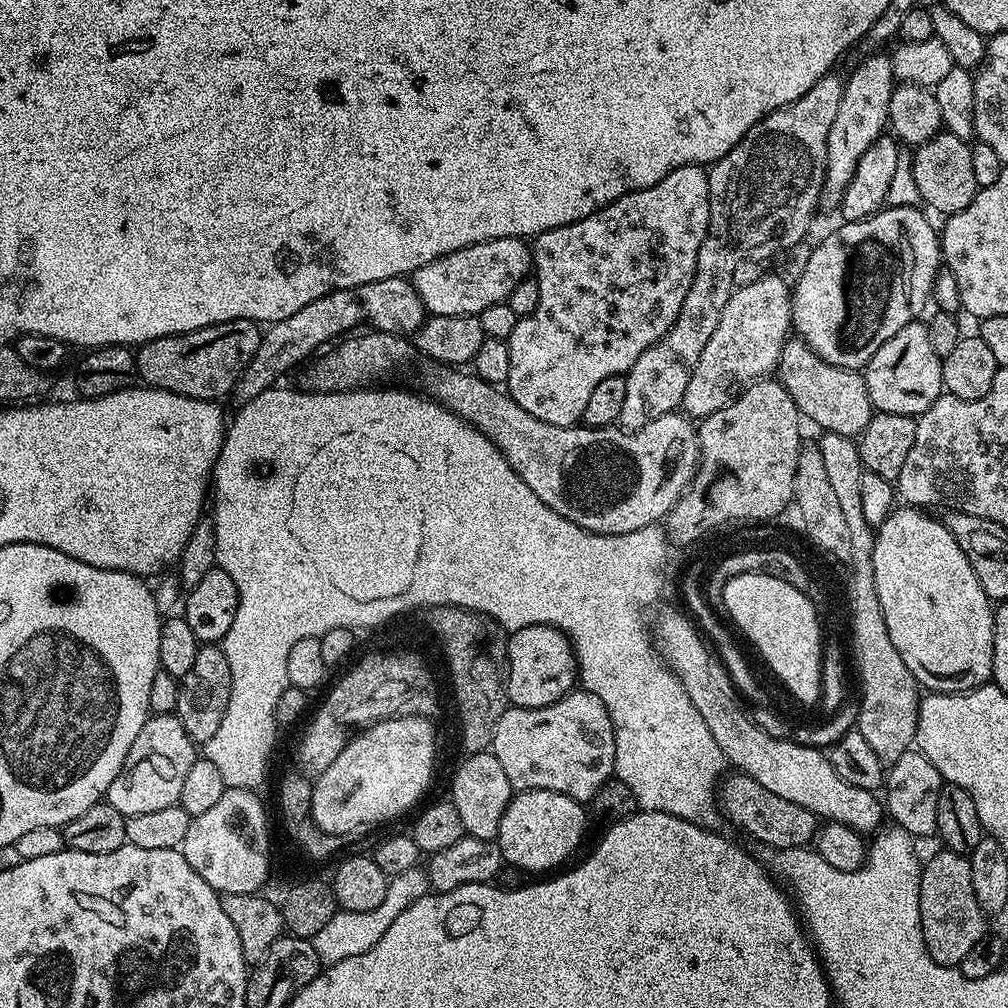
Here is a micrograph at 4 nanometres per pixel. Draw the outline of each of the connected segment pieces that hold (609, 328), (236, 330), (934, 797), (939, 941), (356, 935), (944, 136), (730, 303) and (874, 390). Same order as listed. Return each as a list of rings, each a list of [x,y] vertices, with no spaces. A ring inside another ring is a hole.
[[[691,164],[682,166],[662,182],[658,182],[649,188],[634,190],[626,193],[622,198],[610,202],[605,208],[600,208],[594,214],[582,218],[578,222],[570,222],[566,226],[558,226],[538,234],[531,245],[532,267],[534,279],[538,286],[538,306],[529,316],[519,317],[514,330],[508,335],[508,349],[510,350],[510,374],[506,391],[526,414],[534,414],[542,422],[550,422],[550,426],[566,426],[571,428],[582,421],[582,410],[586,410],[586,402],[590,402],[590,394],[598,387],[602,378],[627,374],[634,362],[642,355],[642,350],[654,346],[674,326],[678,318],[678,310],[682,310],[682,302],[686,298],[686,290],[690,290],[690,282],[694,282],[696,263],[698,262],[698,250],[702,246],[702,238],[708,229],[710,222],[710,186],[708,185],[708,173],[701,165]]]
[[[231,320],[221,324],[211,324],[193,332],[183,332],[181,336],[167,336],[147,340],[135,349],[137,377],[149,388],[161,388],[174,394],[189,396],[195,400],[223,401],[223,396],[233,391],[254,350],[258,350],[262,328],[255,320]]]
[[[909,750],[902,754],[887,769],[886,783],[882,788],[882,803],[890,820],[901,832],[908,832],[913,838],[937,835],[938,798],[946,781],[934,770],[934,762],[919,750]]]
[[[939,850],[923,861],[920,870],[920,921],[926,950],[934,962],[955,968],[966,958],[966,953],[986,935],[986,913],[974,898],[974,882],[970,882],[970,862],[967,855]]]
[[[417,866],[406,870],[406,874],[398,874],[389,879],[386,898],[382,898],[382,902],[379,906],[374,906],[374,910],[362,912],[337,910],[334,918],[330,918],[330,922],[326,922],[326,926],[322,926],[322,930],[318,930],[318,934],[310,938],[321,965],[337,964],[346,958],[366,954],[366,950],[374,946],[374,942],[378,942],[378,938],[382,938],[386,930],[390,930],[394,918],[398,918],[398,914],[402,914],[406,906],[410,906],[418,898],[429,895],[429,892],[428,873],[423,867]]]
[[[943,130],[933,140],[919,145],[911,153],[914,183],[918,186],[920,199],[925,205],[928,203],[934,211],[941,212],[941,217],[947,218],[953,216],[958,210],[966,210],[966,206],[970,206],[970,202],[976,197],[978,189],[974,182],[974,169],[970,162],[971,153],[969,141],[962,138],[954,138],[954,134]]]
[[[763,274],[756,282],[736,288],[728,297],[726,310],[722,310],[718,330],[714,330],[710,342],[706,342],[706,350],[702,350],[702,358],[698,358],[698,366],[694,366],[694,374],[690,374],[690,383],[686,385],[686,394],[682,394],[680,403],[683,415],[689,418],[703,418],[714,414],[734,399],[734,393],[741,386],[747,386],[775,373],[780,362],[782,346],[784,341],[789,339],[791,328],[792,298],[789,285],[784,285],[782,277]]]
[[[924,322],[902,326],[894,338],[882,342],[870,362],[864,365],[862,375],[876,412],[906,414],[918,418],[944,392],[942,358],[934,354],[928,325]]]

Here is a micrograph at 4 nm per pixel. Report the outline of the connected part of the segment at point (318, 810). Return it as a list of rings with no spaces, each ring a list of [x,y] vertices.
[[[402,716],[396,719],[378,721],[377,724],[370,724],[363,729],[359,734],[352,737],[349,743],[345,746],[338,758],[334,758],[334,762],[325,768],[315,777],[313,783],[313,798],[312,798],[312,818],[321,830],[326,834],[340,835],[347,837],[348,832],[356,832],[359,828],[364,828],[367,824],[380,824],[383,820],[392,820],[395,816],[403,814],[407,808],[412,808],[420,800],[420,795],[428,788],[428,783],[432,780],[432,767],[436,764],[436,732],[432,729],[433,721],[423,716]]]

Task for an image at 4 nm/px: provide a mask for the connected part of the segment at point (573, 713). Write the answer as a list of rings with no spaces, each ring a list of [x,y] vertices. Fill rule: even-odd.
[[[583,690],[568,692],[550,706],[505,708],[502,718],[498,718],[490,751],[498,758],[502,770],[506,770],[506,778],[510,778],[513,789],[554,790],[581,802],[591,801],[598,789],[613,775],[616,767],[616,743],[610,714],[606,706],[602,706],[602,698]]]

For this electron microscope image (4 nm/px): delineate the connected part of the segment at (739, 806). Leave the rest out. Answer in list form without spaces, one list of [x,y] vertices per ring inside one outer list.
[[[728,774],[723,777],[718,788],[718,808],[721,813],[728,815],[728,820],[736,828],[741,828],[757,840],[757,845],[766,848],[802,848],[813,843],[818,831],[818,817],[806,806],[798,806],[798,802],[786,802],[786,798],[778,798],[778,794],[770,794],[766,786],[758,786],[754,778],[743,774]]]

